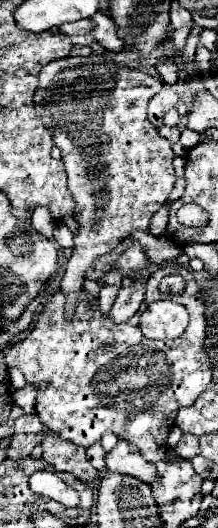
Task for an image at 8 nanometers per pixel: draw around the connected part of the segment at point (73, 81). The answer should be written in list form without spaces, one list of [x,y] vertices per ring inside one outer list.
[[[98,53],[90,57],[66,57],[50,63],[48,69],[50,79],[46,79],[46,83],[50,87],[38,89],[34,103],[36,115],[40,117],[42,125],[50,129],[54,145],[62,151],[62,161],[68,173],[68,189],[76,201],[74,219],[78,223],[78,229],[74,231],[74,253],[60,281],[60,291],[66,297],[64,319],[72,319],[72,315],[76,315],[76,303],[80,303],[86,273],[94,259],[116,249],[116,245],[122,239],[130,237],[134,229],[148,231],[150,217],[168,199],[168,193],[172,191],[176,181],[172,167],[174,151],[170,149],[170,143],[156,133],[156,127],[148,121],[146,115],[148,101],[164,85],[160,77],[146,75],[140,69],[122,67]]]

